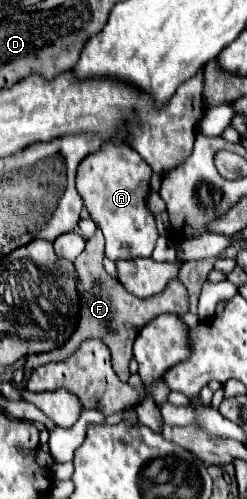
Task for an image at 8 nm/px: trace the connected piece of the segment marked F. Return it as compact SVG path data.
M97 230L97 234L93 238L87 240L85 250L79 254L79 258L75 260L75 272L77 272L77 292L79 292L79 318L77 318L77 332L61 346L55 348L51 352L45 354L31 354L25 360L25 370L33 372L35 368L49 364L53 360L65 360L69 358L71 352L75 352L79 348L79 344L83 340L89 338L99 338L109 346L111 354L111 362L113 370L117 372L119 380L127 380L129 378L129 362L133 356L133 343L137 338L137 332L153 318L157 318L159 314L185 314L189 308L187 302L187 290L185 286L175 278L171 280L163 292L159 292L157 296L151 298L137 298L133 294L129 294L115 278L111 278L105 268L103 268L103 250L105 250L105 240L103 234Z

